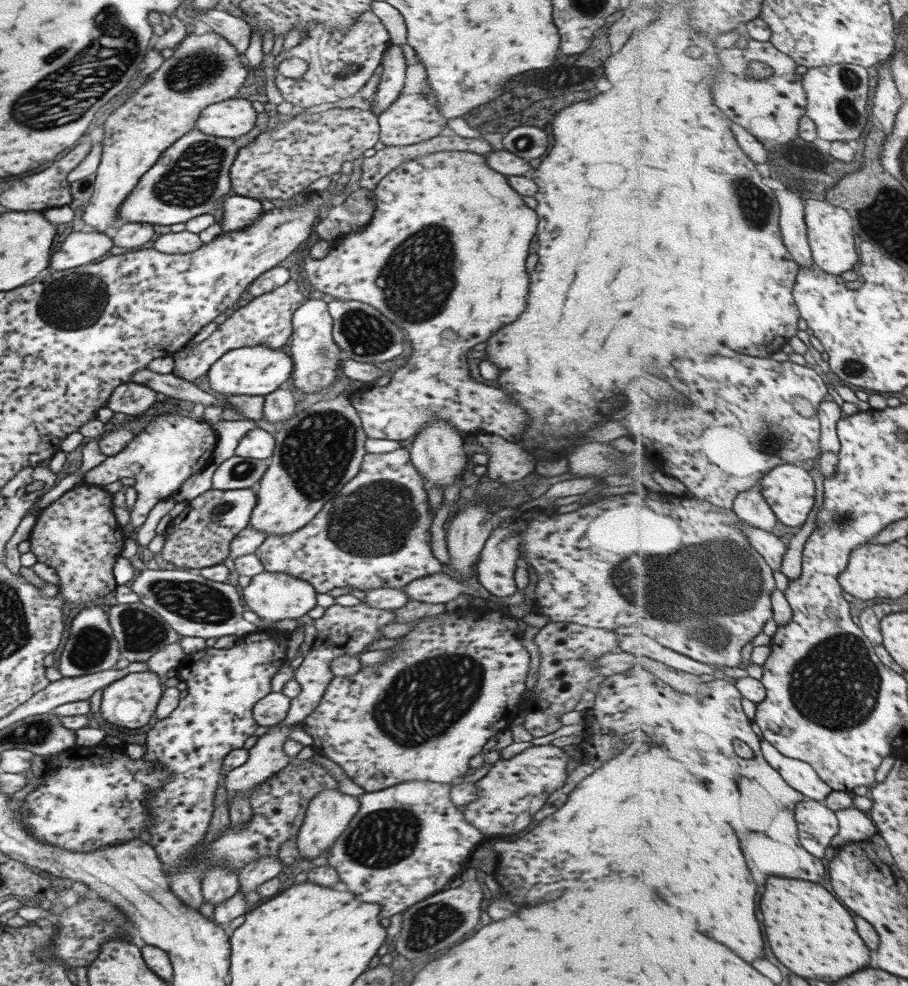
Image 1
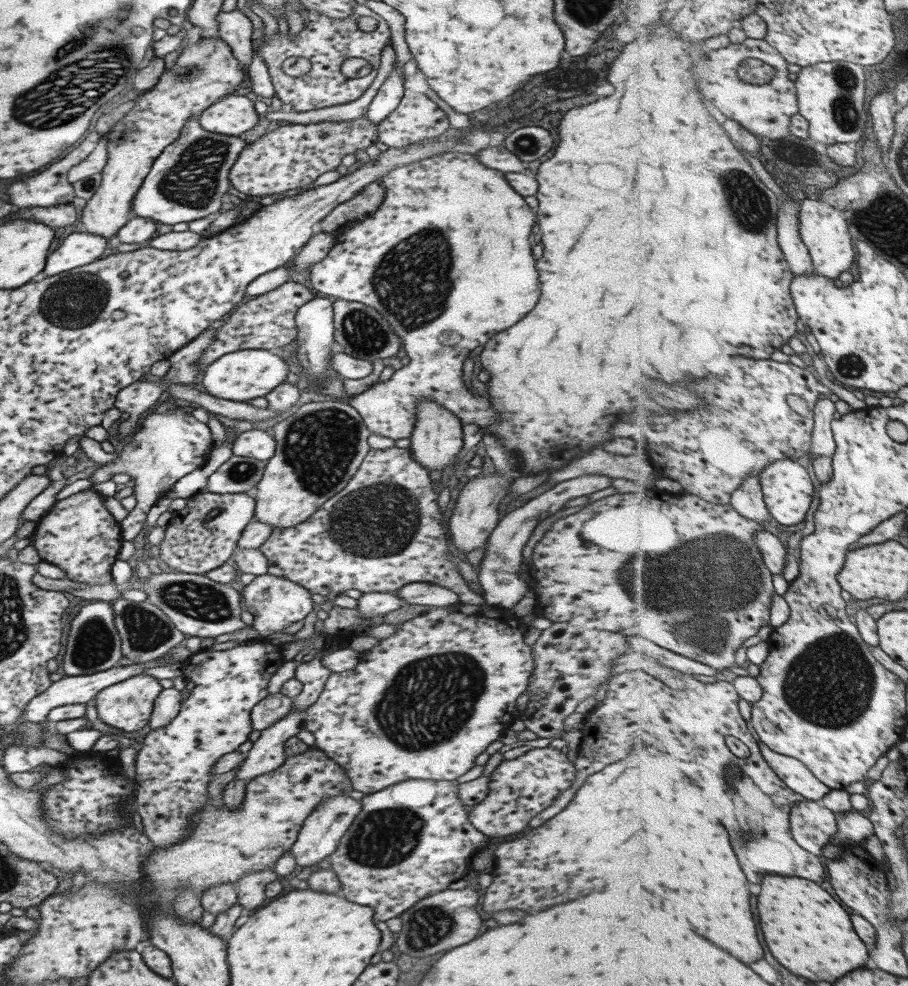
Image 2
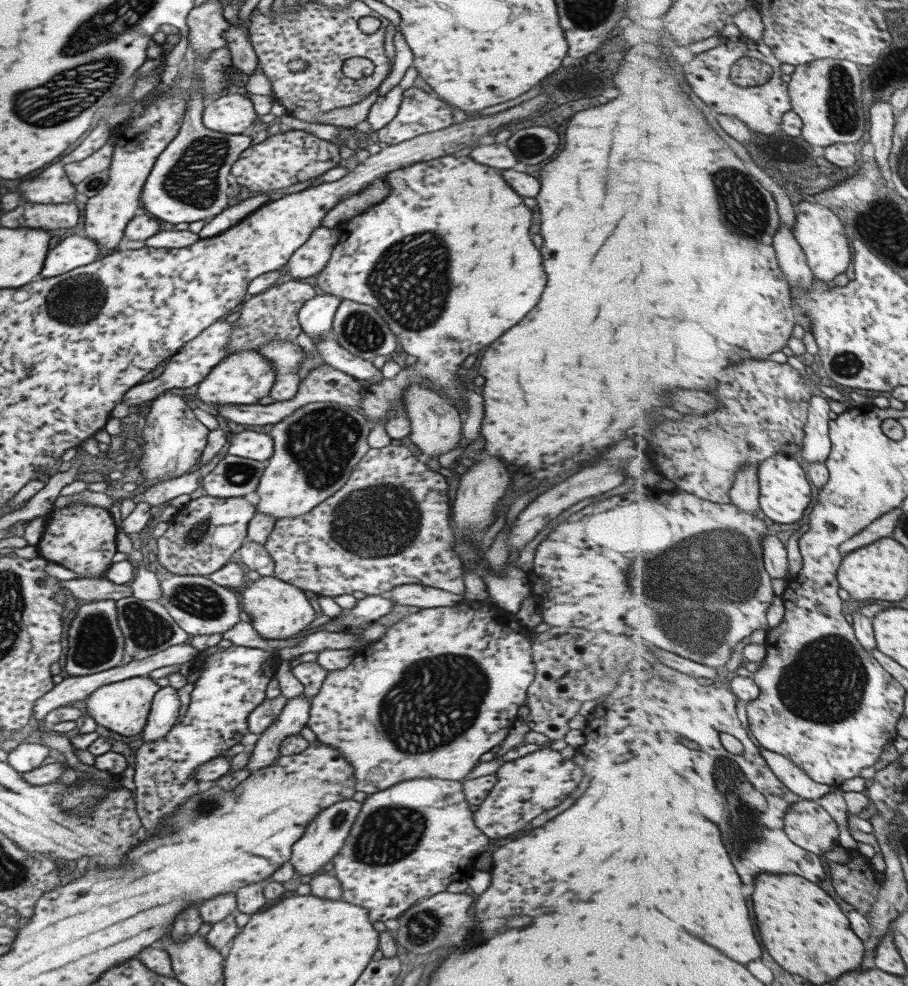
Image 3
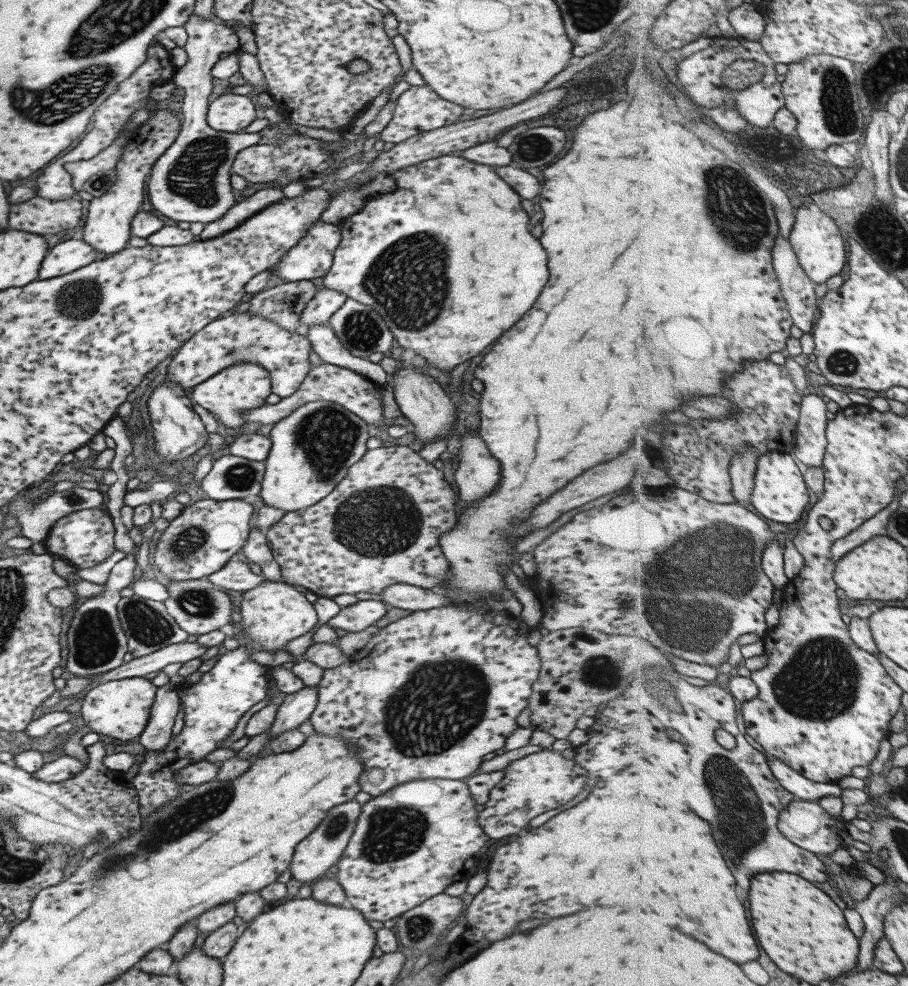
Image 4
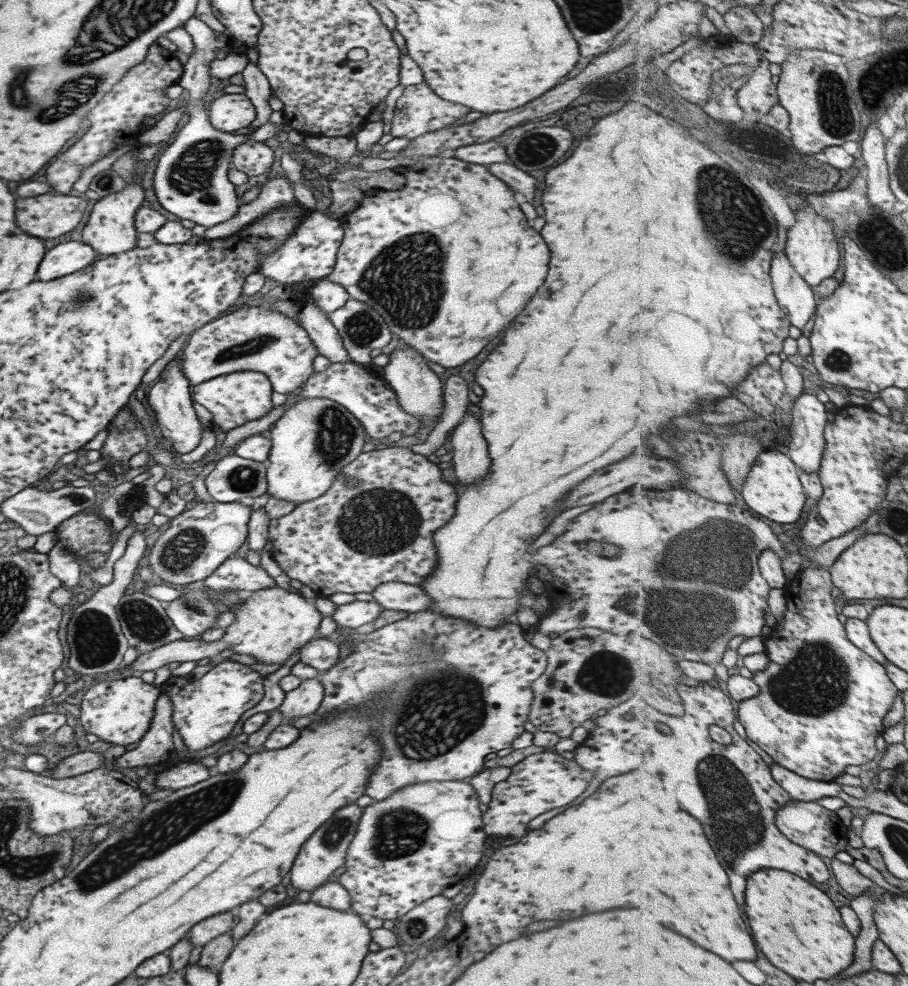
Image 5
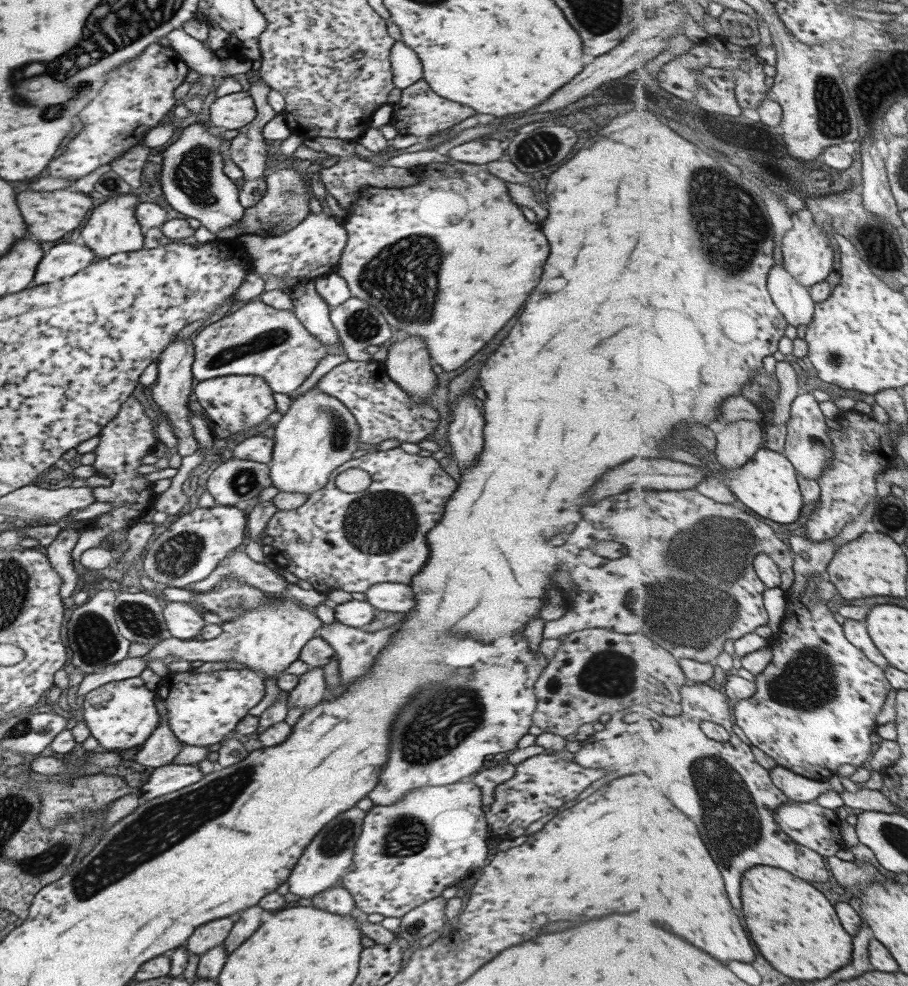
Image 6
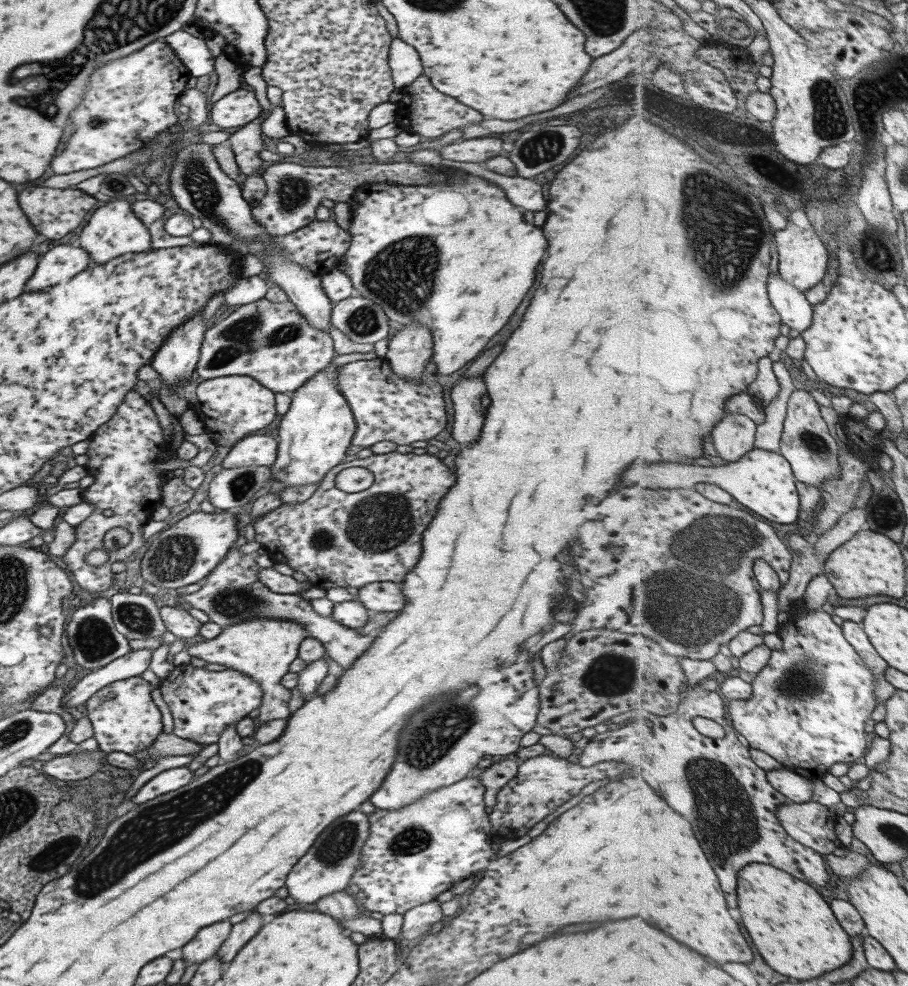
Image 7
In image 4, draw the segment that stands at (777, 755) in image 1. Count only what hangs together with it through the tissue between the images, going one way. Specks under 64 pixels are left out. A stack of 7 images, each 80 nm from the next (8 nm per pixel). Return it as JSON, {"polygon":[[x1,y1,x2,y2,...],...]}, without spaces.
{"polygon":[[766,754,766,758,779,782,789,792,797,796,798,800,818,801,826,796,840,797,843,794,841,786,835,783,829,784,811,780,809,777,803,776,803,773,791,768,791,765,771,756,771,754]]}

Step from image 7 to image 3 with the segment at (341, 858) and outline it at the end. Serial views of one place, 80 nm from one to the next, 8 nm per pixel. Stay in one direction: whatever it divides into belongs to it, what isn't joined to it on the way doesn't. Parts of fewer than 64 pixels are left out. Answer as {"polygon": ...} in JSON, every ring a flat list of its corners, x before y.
{"polygon":[[347,799,337,801,335,804,331,804,331,806,319,811,305,827,301,838,292,844,288,862,293,866,294,872,298,872,300,875,315,874,319,868,333,859,340,851,360,808,361,802]]}

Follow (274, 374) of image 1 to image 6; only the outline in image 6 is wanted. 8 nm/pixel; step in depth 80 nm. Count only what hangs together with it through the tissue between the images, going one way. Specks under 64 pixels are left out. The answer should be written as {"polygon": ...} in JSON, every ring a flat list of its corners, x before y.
{"polygon":[[218,376,198,382,192,393,203,408,204,419,209,422,214,438,224,437,227,440,230,434,265,422,275,409,273,392,260,376]]}

